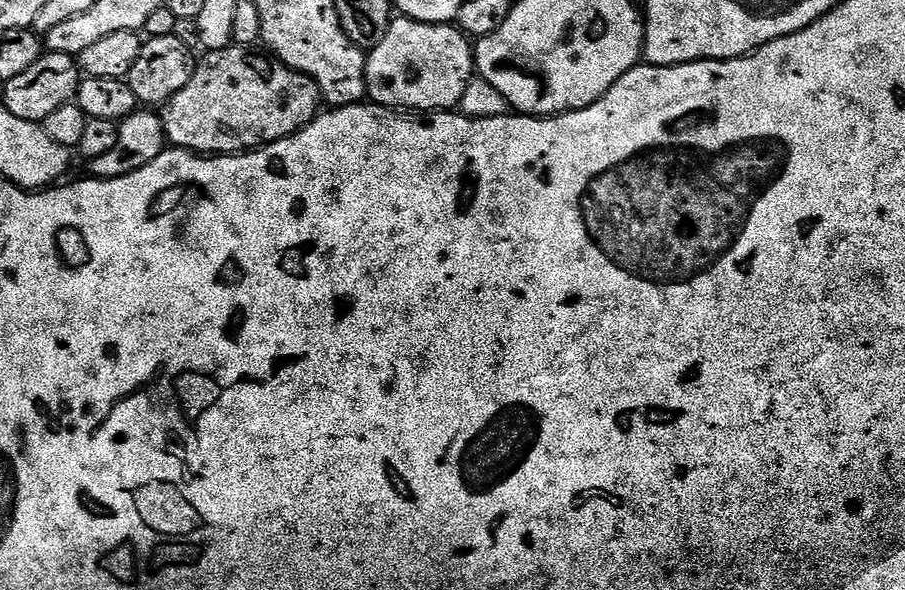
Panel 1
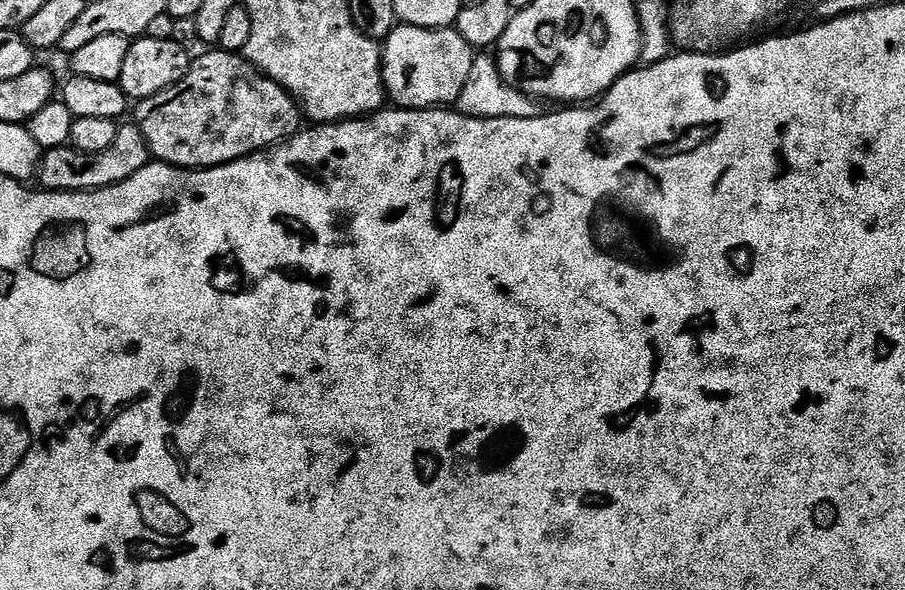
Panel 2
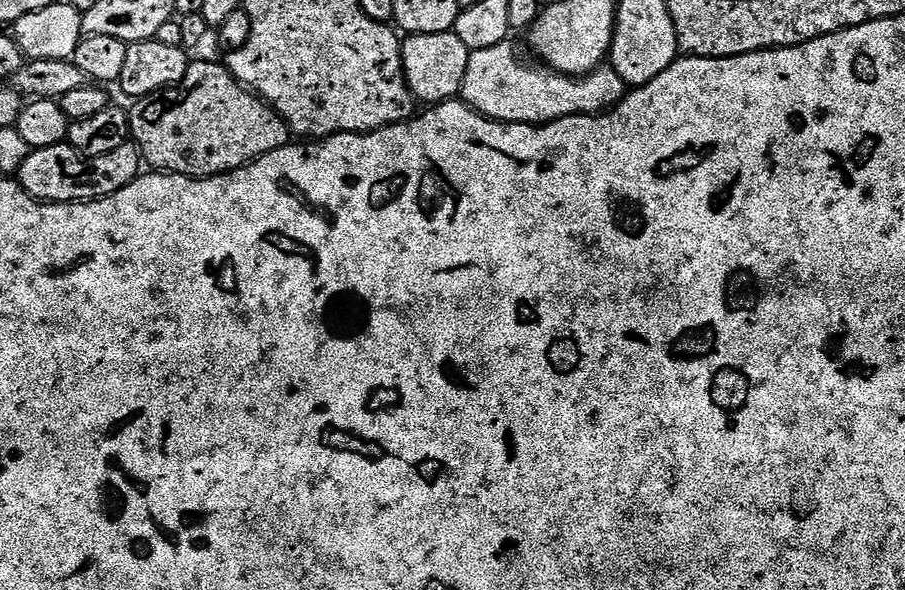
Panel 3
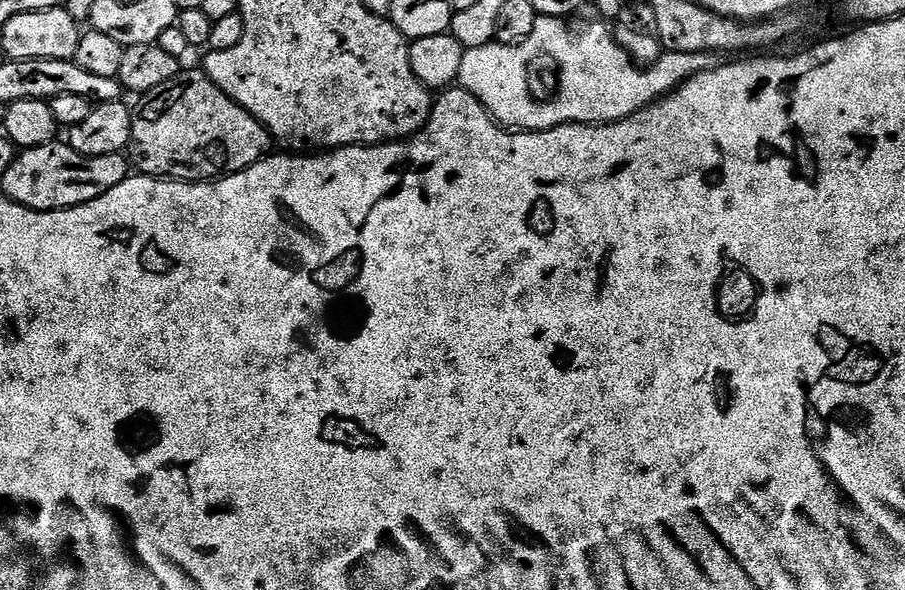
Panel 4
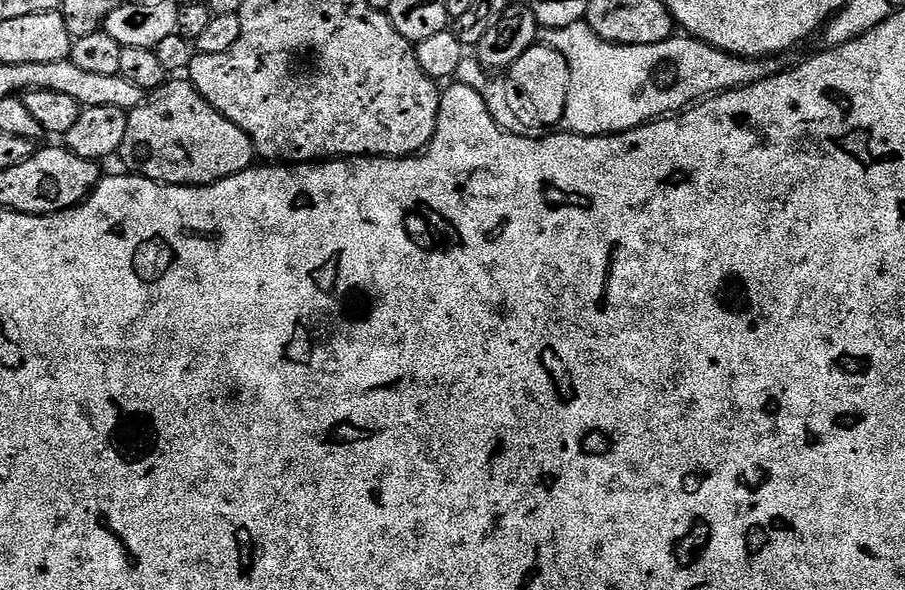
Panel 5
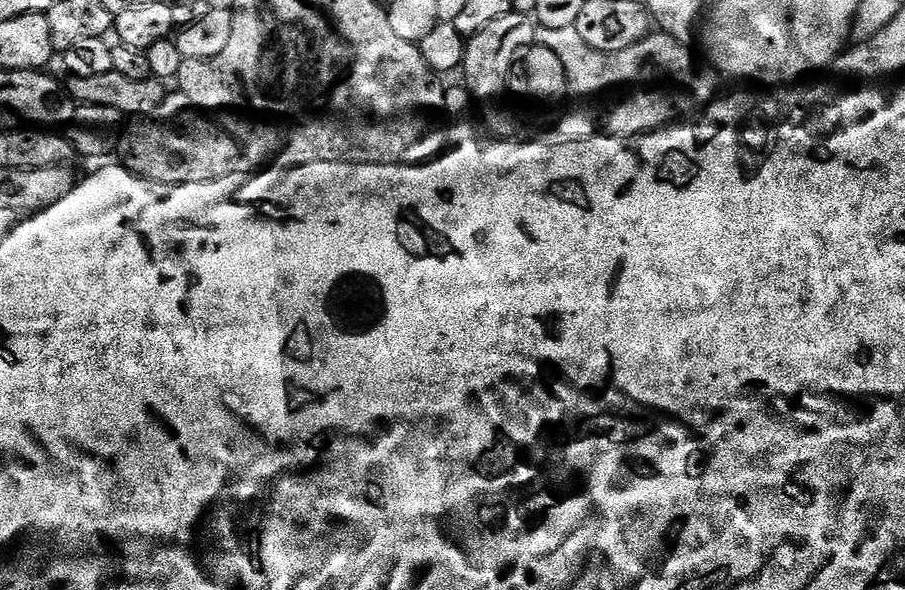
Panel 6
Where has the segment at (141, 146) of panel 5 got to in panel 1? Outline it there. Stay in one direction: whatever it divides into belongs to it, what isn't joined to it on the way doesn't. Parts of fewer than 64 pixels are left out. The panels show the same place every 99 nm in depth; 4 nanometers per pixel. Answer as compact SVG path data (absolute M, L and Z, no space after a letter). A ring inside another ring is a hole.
M248 46L204 52L194 78L162 105L164 135L173 148L201 154L239 154L292 136L322 108L318 82Z

